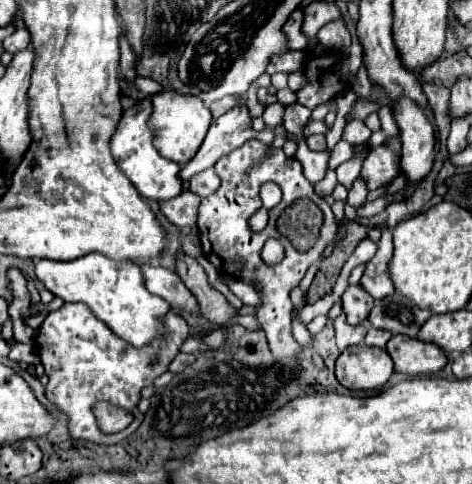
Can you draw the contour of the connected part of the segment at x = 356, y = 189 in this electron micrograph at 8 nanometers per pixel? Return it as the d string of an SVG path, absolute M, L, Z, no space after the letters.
M357 177L357 181L355 181L355 183L351 185L351 189L349 189L347 203L349 203L349 205L355 205L355 207L359 207L359 205L365 201L367 191L369 191L369 189L365 189L365 183L361 183L361 177Z

